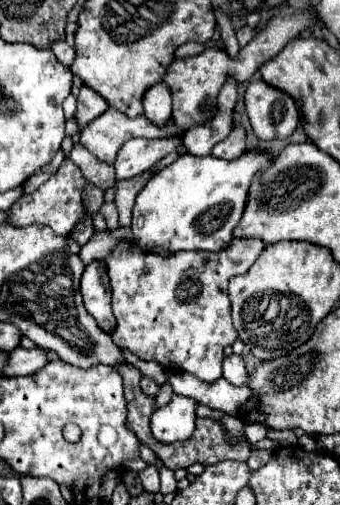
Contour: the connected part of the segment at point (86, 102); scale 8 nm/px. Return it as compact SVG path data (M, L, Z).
M82 86L80 94L78 94L78 110L76 110L78 126L80 128L86 126L90 120L98 118L106 108L108 106L100 94L94 94L94 90L90 90L90 86Z

